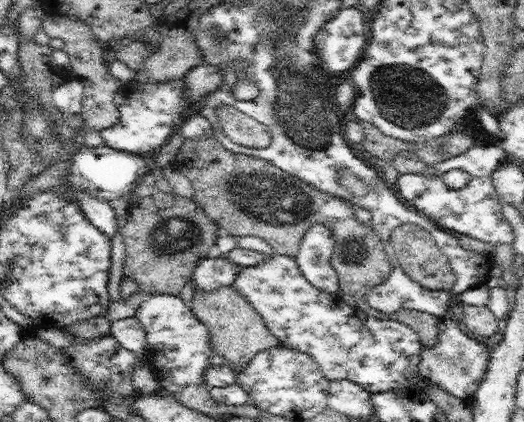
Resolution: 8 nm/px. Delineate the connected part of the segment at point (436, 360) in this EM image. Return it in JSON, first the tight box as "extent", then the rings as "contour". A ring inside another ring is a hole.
{"extent":[419,319,490,406],"contour":[[[441,319],[438,323],[439,341],[432,347],[422,346],[419,372],[430,385],[436,384],[446,392],[461,398],[468,406],[472,405],[476,389],[487,373],[490,350],[485,344],[468,337],[453,319]]]}

